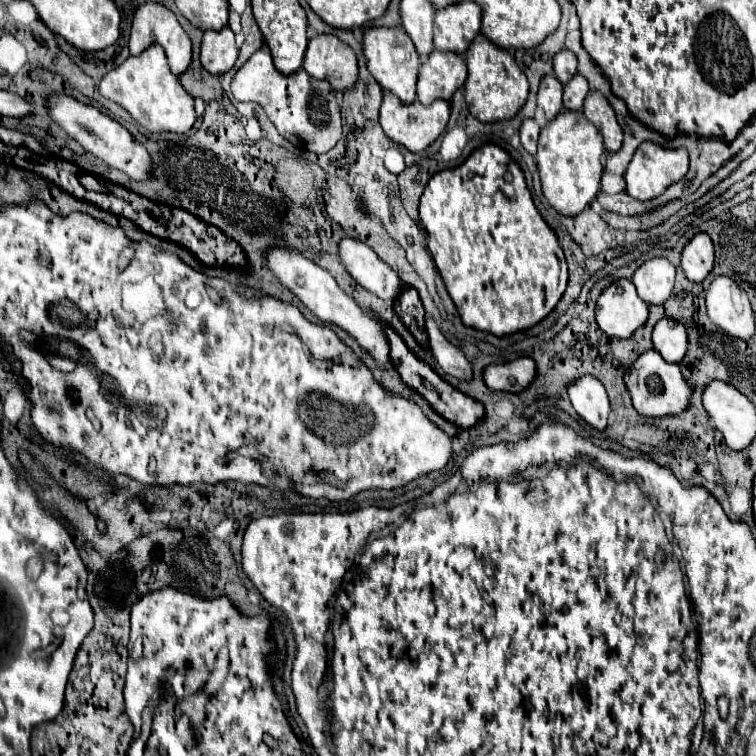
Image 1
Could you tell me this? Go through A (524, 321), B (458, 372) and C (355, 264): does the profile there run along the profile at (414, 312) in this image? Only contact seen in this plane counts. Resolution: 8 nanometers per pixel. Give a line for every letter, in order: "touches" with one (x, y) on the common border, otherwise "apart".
A: apart
B: touches (425, 331)
C: touches (398, 295)

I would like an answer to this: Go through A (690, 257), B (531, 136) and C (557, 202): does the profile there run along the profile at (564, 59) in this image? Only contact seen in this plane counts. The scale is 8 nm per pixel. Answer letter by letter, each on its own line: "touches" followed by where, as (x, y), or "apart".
A: apart
B: apart
C: apart

